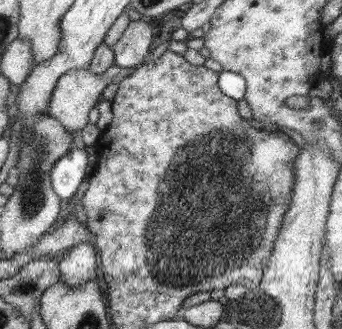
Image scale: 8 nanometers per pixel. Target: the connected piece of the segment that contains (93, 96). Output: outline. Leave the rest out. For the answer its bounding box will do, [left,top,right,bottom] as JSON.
[47,65,135,136]

